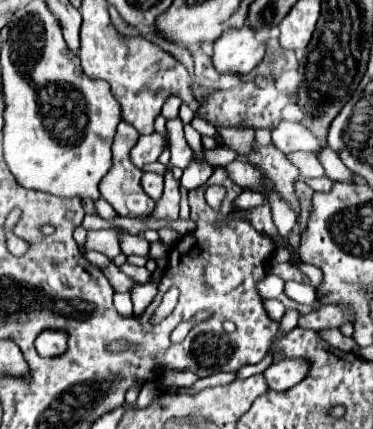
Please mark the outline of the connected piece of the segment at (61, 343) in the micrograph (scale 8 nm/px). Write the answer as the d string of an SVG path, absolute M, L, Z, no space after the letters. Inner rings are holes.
M44 331L36 339L36 349L42 357L54 357L66 351L66 333L62 331Z

